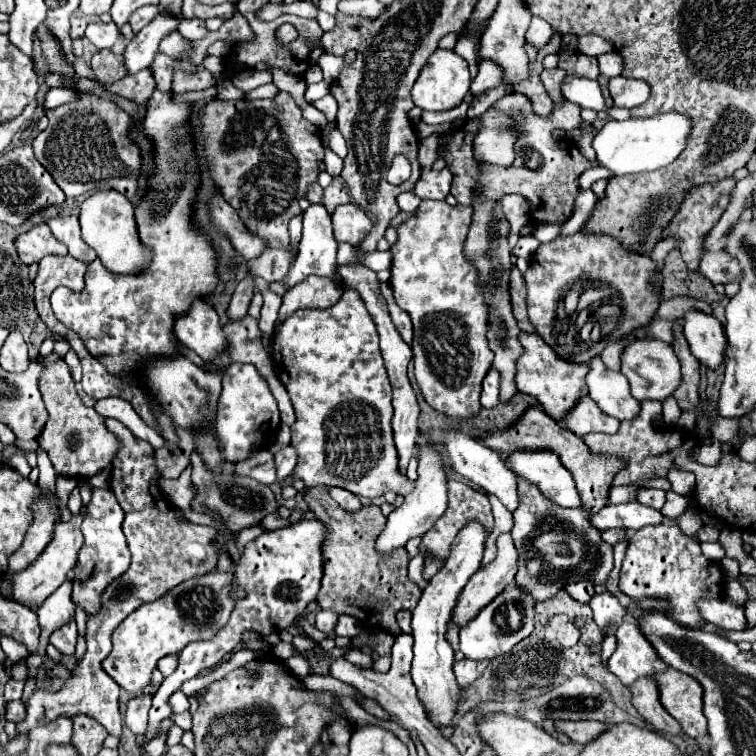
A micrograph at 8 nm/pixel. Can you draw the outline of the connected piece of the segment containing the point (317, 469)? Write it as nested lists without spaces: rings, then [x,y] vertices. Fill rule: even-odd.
[[[346,288],[342,298],[328,310],[298,310],[286,318],[272,334],[270,354],[276,376],[286,386],[296,410],[296,422],[290,426],[292,446],[298,452],[294,474],[304,480],[306,488],[338,486],[364,498],[376,498],[388,490],[406,496],[414,488],[414,482],[398,472],[398,454],[390,428],[392,388],[378,348],[376,324],[356,290]]]

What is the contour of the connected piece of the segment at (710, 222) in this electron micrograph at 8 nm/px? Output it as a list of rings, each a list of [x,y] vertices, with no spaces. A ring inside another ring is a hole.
[[[724,178],[720,182],[714,182],[714,184],[704,184],[704,186],[696,186],[682,202],[682,208],[680,212],[676,214],[676,218],[670,222],[670,226],[664,230],[666,236],[680,236],[680,242],[678,242],[678,248],[682,252],[682,258],[688,266],[688,270],[698,272],[698,264],[700,264],[700,258],[704,254],[704,238],[706,234],[712,230],[712,226],[720,220],[722,212],[726,210],[728,202],[730,202],[730,192],[734,188],[734,180],[732,178]]]

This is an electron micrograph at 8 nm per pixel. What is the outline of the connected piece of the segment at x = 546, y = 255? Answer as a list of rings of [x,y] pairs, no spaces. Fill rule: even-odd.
[[[574,234],[574,236],[570,236],[570,238],[556,238],[556,240],[552,240],[552,242],[548,242],[548,244],[540,244],[540,246],[538,246],[538,250],[536,250],[536,254],[534,254],[534,258],[532,258],[528,270],[524,272],[524,280],[526,280],[526,288],[528,288],[528,316],[530,316],[530,322],[534,324],[536,332],[538,332],[538,336],[540,336],[560,358],[570,360],[570,362],[588,362],[590,358],[598,356],[610,342],[616,342],[616,340],[620,340],[620,338],[624,338],[624,336],[630,336],[634,330],[638,330],[638,328],[650,324],[650,320],[656,316],[656,310],[658,310],[658,306],[660,306],[660,288],[662,288],[662,280],[656,282],[654,278],[658,278],[658,270],[656,270],[656,262],[654,262],[650,256],[630,254],[630,252],[626,252],[616,240],[612,240],[612,238],[608,238],[608,236]],[[574,286],[582,286],[582,294],[586,294],[586,298],[582,298],[582,302],[580,302],[580,308],[582,308],[582,310],[578,308],[576,312],[566,314],[566,312],[564,312],[564,294],[566,294],[570,288],[574,288]]]

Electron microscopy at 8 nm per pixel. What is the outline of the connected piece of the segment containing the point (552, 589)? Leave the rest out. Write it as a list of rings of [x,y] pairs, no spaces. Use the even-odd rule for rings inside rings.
[[[516,476],[516,482],[520,506],[514,512],[514,528],[510,534],[514,538],[520,558],[514,584],[520,586],[524,592],[532,594],[538,602],[552,598],[570,582],[592,580],[594,584],[606,584],[608,574],[614,566],[612,546],[600,538],[600,530],[592,530],[588,514],[584,514],[584,510],[560,508],[554,502],[548,502],[548,498],[544,498],[540,490],[532,486],[532,482],[524,482],[520,476]],[[550,518],[558,518],[560,528],[550,528],[542,532],[542,522]]]

